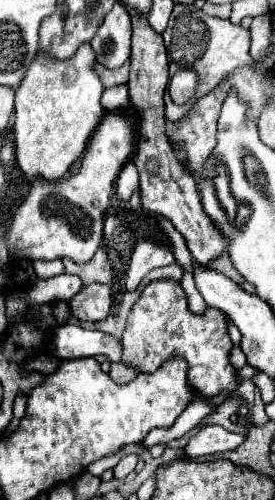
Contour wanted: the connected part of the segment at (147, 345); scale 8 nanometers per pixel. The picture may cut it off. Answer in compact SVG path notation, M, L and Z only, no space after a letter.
M172 279L152 281L144 287L144 291L140 293L132 311L128 313L126 329L122 335L122 343L124 343L122 361L132 365L132 367L138 367L142 373L154 373L156 369L160 369L164 365L164 361L172 359L172 355L180 355L180 359L184 359L188 363L188 385L194 391L198 391L206 397L218 395L222 391L232 393L240 387L240 377L238 377L238 369L230 363L232 341L228 335L228 325L230 325L228 315L224 315L224 311L220 311L216 307L214 309L206 307L206 311L202 315L192 313L188 309L188 297L186 297L182 285L178 281L172 281Z

